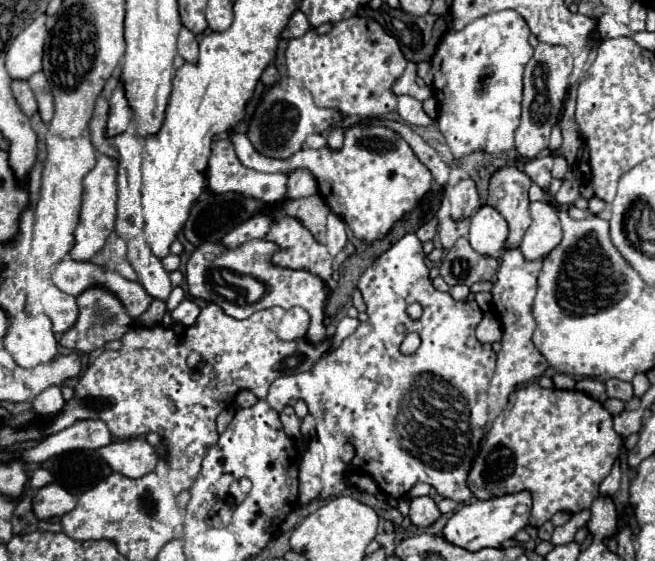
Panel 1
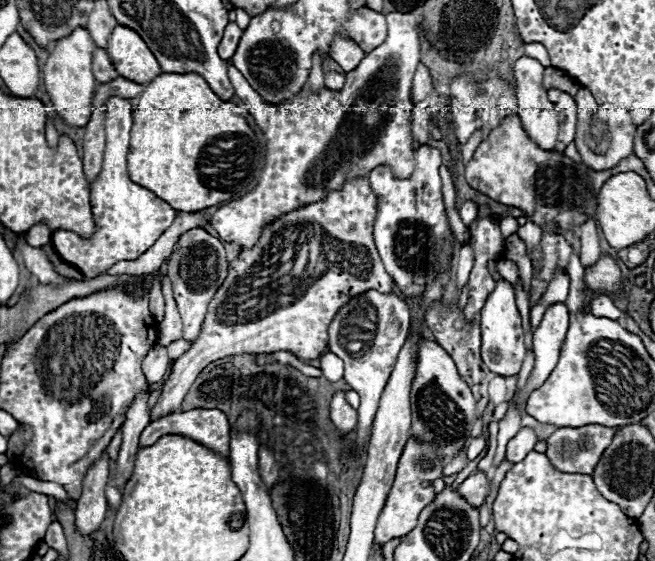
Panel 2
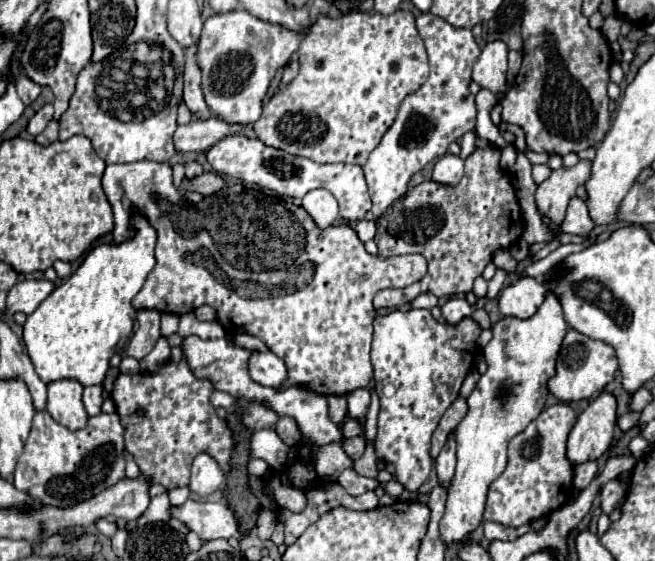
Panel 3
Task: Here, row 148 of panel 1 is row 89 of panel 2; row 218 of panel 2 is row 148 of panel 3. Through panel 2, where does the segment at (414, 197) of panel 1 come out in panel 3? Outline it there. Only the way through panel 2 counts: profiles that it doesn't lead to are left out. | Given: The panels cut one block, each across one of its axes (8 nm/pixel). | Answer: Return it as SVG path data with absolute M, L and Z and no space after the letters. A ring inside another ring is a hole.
M240 134L226 136L224 140L216 142L208 150L208 162L212 168L222 174L222 176L232 176L242 182L258 184L262 188L274 190L280 196L290 196L290 198L304 198L314 188L326 188L334 194L334 198L340 204L340 216L348 222L362 220L364 214L370 210L370 194L366 188L364 172L360 166L352 164L318 164L314 160L302 158L302 156L292 156L282 150L264 146L258 138L246 138Z

